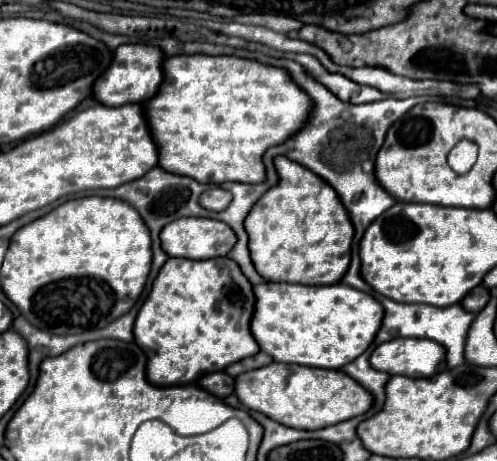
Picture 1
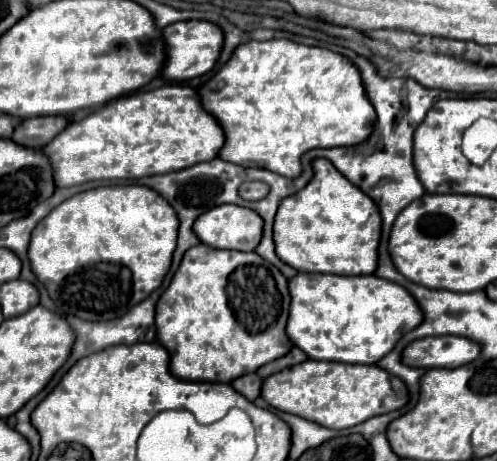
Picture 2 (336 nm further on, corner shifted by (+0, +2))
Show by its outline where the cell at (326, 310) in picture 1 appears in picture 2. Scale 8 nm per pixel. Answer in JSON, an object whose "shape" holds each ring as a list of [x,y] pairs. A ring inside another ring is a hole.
{"shape":[[[297,273],[289,279],[289,319],[287,319],[287,337],[295,347],[299,347],[309,359],[315,361],[339,361],[339,363],[363,363],[375,365],[383,355],[387,355],[401,335],[417,327],[423,319],[423,313],[415,299],[397,283],[387,283],[375,275],[361,277],[341,277],[341,275],[323,275],[323,273]]]}

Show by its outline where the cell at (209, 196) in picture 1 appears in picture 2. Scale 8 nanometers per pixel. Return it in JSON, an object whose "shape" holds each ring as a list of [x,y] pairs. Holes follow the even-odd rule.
{"shape":[[[247,181],[239,187],[239,197],[243,197],[245,201],[259,201],[269,193],[269,187],[261,181]]]}

